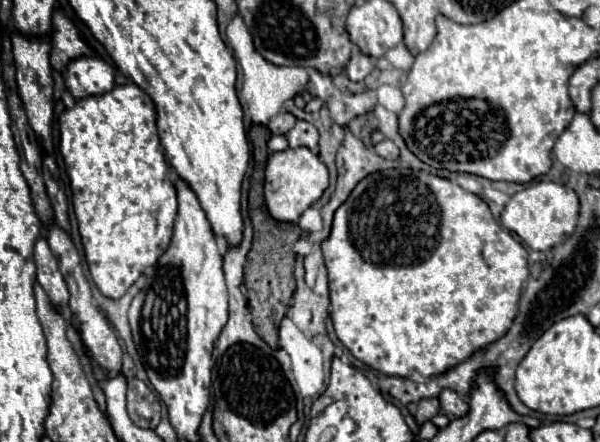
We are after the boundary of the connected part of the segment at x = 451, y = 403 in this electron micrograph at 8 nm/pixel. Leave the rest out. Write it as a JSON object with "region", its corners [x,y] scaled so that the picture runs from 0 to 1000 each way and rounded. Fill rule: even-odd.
{"region":[[[737,880],[730,894],[733,907],[733,930],[747,943],[747,948],[763,948],[770,939],[780,934],[780,912],[773,898],[767,898],[760,885],[750,880]]]}

